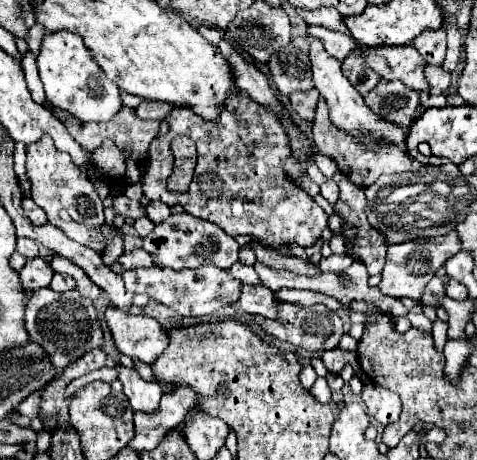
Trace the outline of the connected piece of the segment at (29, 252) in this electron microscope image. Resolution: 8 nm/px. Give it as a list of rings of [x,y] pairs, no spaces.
[[[20,238],[18,246],[16,246],[16,252],[20,252],[26,260],[34,260],[38,256],[38,246],[30,238]]]

